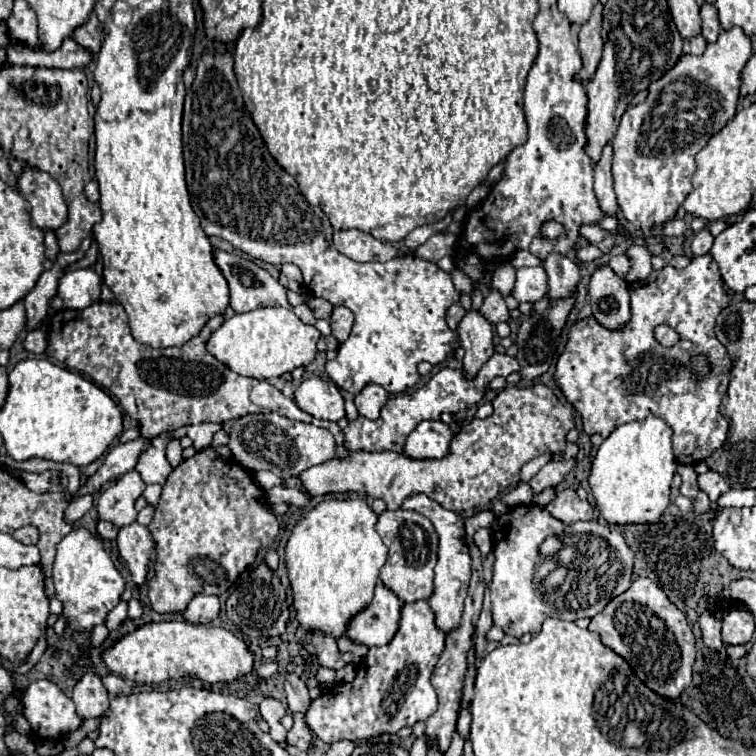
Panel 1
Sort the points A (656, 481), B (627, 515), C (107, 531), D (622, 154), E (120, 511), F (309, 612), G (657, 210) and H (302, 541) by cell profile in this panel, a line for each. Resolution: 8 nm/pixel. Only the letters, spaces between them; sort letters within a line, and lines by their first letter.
A B
C
D G
E
F H

